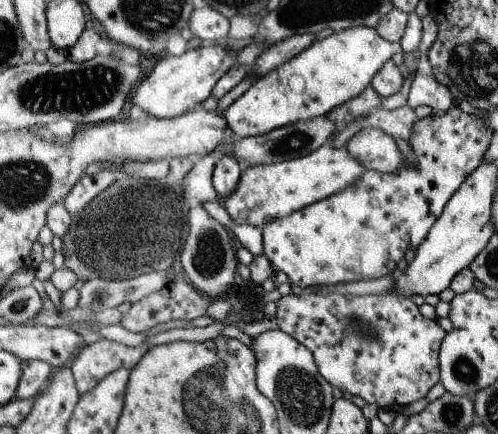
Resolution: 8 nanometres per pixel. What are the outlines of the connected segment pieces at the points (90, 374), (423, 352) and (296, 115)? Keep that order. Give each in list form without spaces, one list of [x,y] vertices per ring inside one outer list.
[[[98,339],[83,346],[68,368],[79,396],[112,370],[123,367],[130,371],[146,350],[142,344],[132,348],[111,339]]]
[[[289,293],[276,301],[277,328],[311,351],[318,373],[335,388],[360,396],[378,408],[400,411],[422,399],[440,378],[438,350],[445,331],[433,319],[423,317],[404,295],[344,295],[339,293]]]
[[[351,27],[337,31],[322,40],[311,43],[305,50],[298,52],[276,69],[255,79],[240,96],[234,98],[222,112],[226,125],[237,138],[256,137],[271,132],[276,128],[293,124],[295,121],[306,121],[326,115],[332,108],[358,95],[370,84],[371,77],[378,72],[381,65],[391,54],[399,52],[398,43],[382,39],[374,28]]]

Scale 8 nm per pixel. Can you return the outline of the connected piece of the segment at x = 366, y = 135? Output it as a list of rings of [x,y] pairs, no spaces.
[[[375,127],[359,129],[343,148],[364,169],[395,173],[399,165],[404,164],[404,157],[398,152],[393,138]]]

